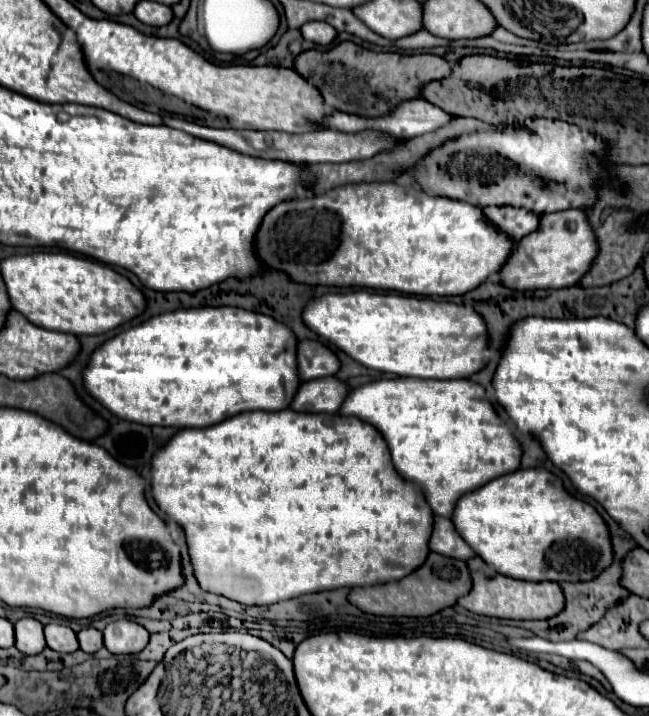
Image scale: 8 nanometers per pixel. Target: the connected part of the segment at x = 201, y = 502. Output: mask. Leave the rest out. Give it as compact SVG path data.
M291 408L277 412L245 412L233 418L227 418L209 428L191 428L181 430L169 438L169 442L153 454L151 460L151 494L157 506L169 516L171 522L183 528L187 538L187 548L193 564L193 574L199 586L207 592L221 594L229 600L247 606L267 606L281 600L297 598L311 592L351 588L351 586L373 586L387 580L401 580L411 570L415 570L429 554L427 540L431 536L433 512L421 496L421 492L401 480L391 464L391 454L377 430L357 418L345 418L339 414L299 414Z

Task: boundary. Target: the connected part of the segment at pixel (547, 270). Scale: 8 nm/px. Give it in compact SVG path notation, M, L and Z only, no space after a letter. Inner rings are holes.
M583 210L543 214L539 228L519 240L509 264L501 268L501 282L515 290L575 286L589 272L589 260L593 256L597 256L597 236L593 236L593 228L589 228Z

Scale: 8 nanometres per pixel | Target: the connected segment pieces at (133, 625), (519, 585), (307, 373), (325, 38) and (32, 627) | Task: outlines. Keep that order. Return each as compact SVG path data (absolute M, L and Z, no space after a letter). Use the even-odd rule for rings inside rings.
M119 618L103 630L105 648L113 654L135 654L141 652L149 642L149 632L131 618Z
M477 556L467 560L467 564L469 564L469 574L473 576L473 588L469 590L467 596L461 596L457 604L473 614L511 618L511 620L545 620L555 616L563 608L563 594L557 582L527 582L527 580L509 578L497 574Z
M303 340L297 344L297 370L303 382L333 376L339 370L337 356L319 340Z
M313 20L313 22L301 26L301 34L303 34L303 38L309 40L309 42L327 46L327 44L335 38L337 30L335 30L333 26L329 26L327 22L315 22L315 20Z
M25 616L15 622L15 646L23 654L39 654L45 648L43 624L31 616Z

